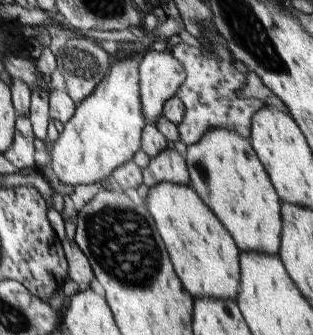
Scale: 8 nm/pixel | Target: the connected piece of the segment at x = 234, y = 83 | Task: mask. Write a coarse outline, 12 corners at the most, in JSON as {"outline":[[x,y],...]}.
{"outline":[[182,41],[177,91],[186,110],[177,125],[189,146],[208,129],[249,138],[265,105],[238,94],[246,74]]}

